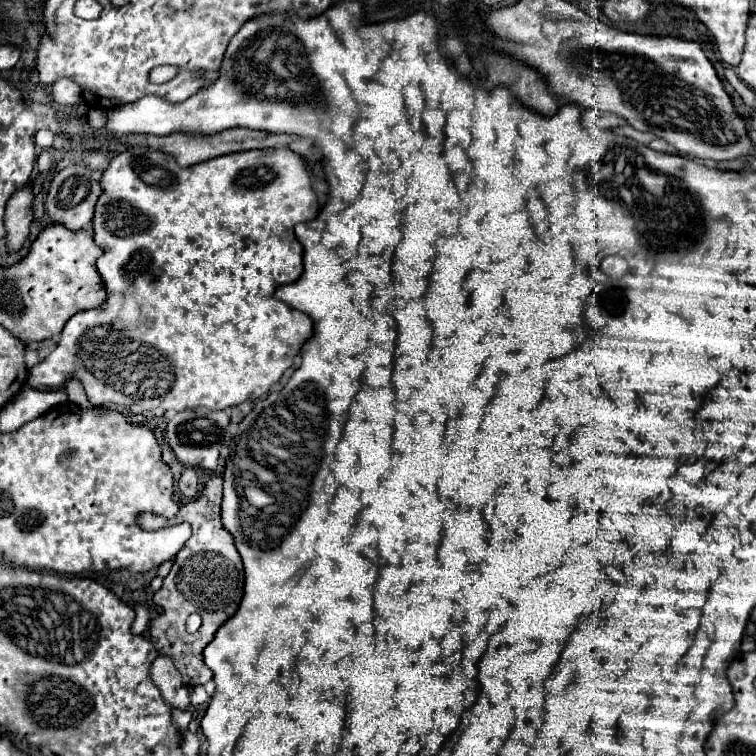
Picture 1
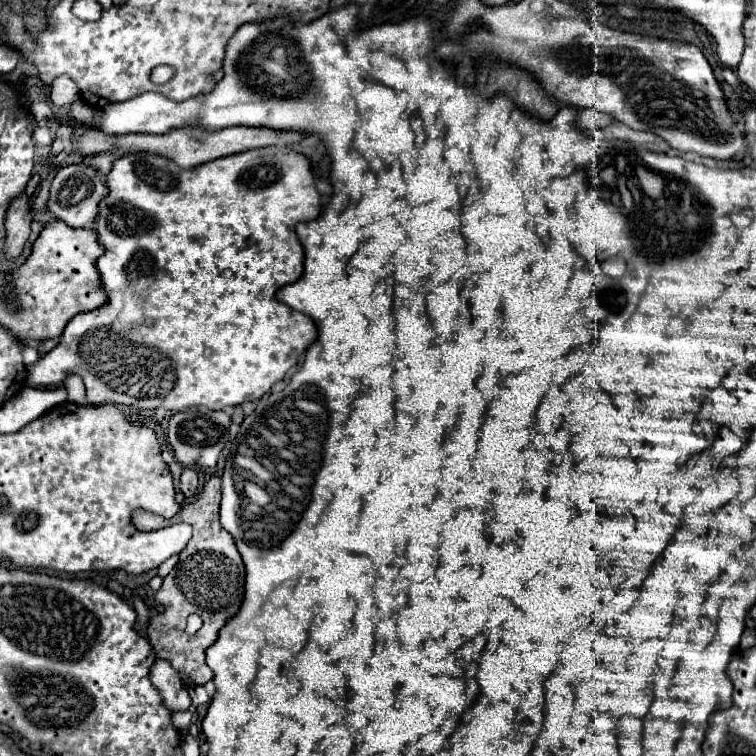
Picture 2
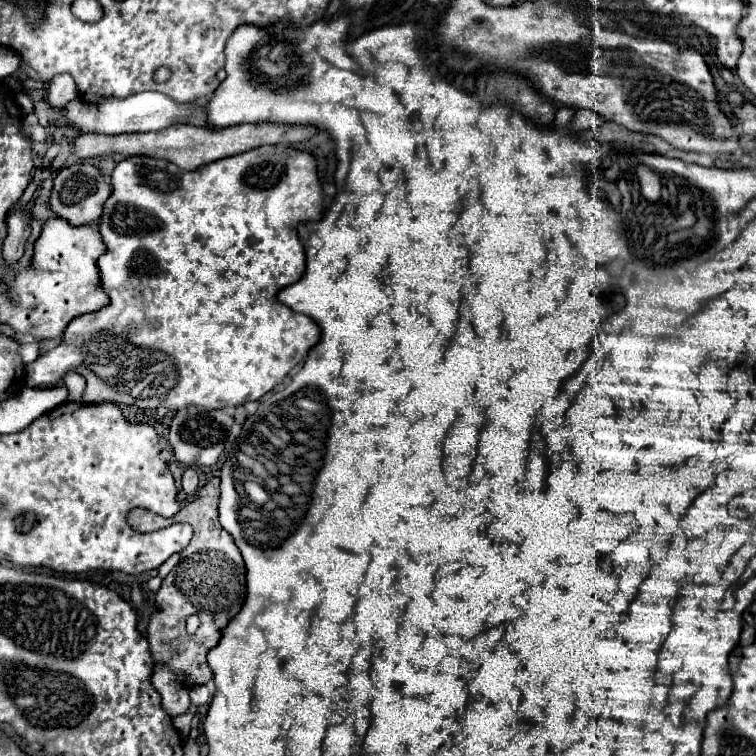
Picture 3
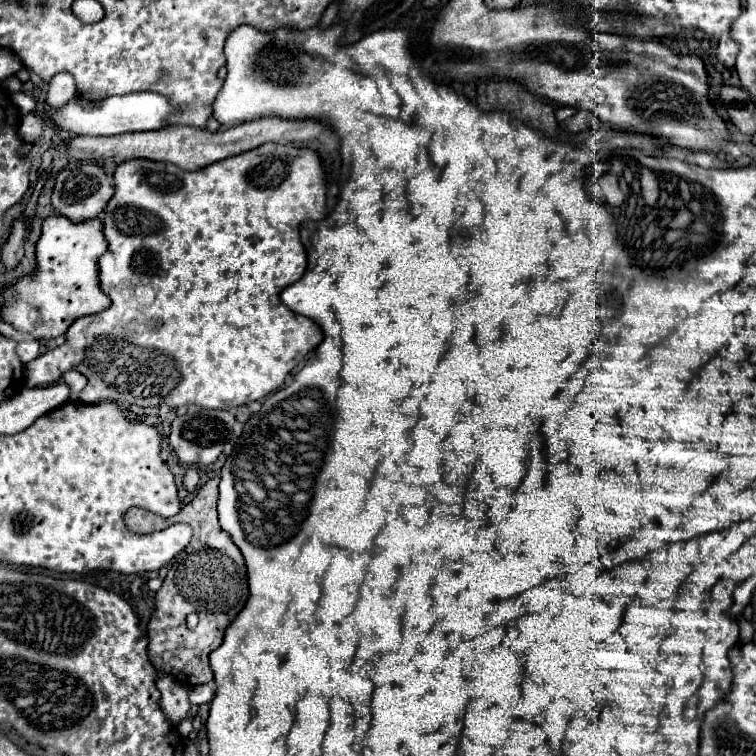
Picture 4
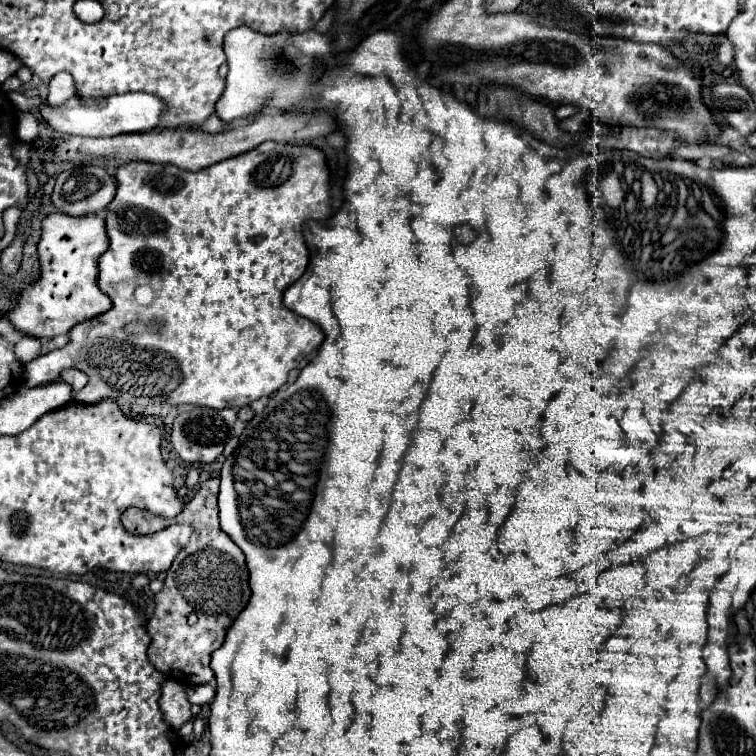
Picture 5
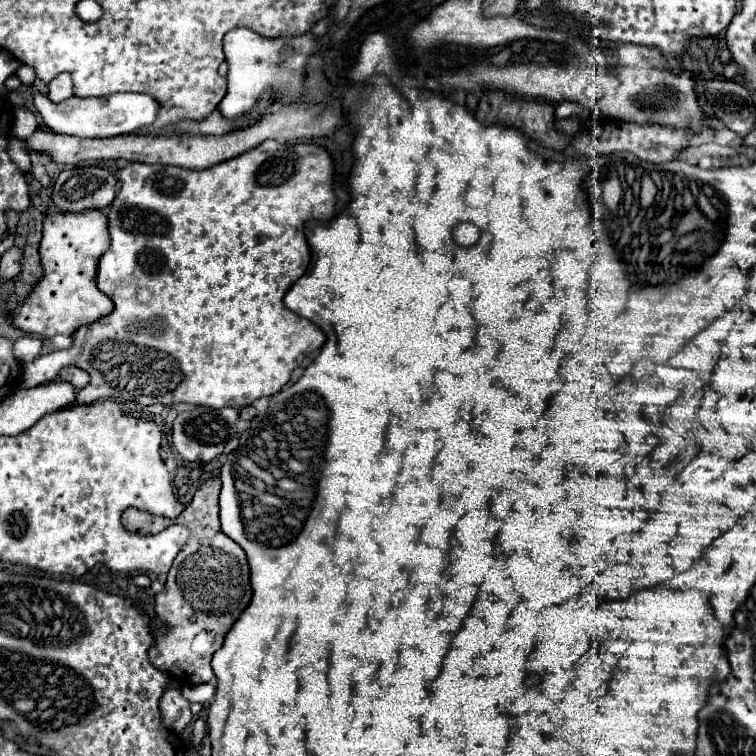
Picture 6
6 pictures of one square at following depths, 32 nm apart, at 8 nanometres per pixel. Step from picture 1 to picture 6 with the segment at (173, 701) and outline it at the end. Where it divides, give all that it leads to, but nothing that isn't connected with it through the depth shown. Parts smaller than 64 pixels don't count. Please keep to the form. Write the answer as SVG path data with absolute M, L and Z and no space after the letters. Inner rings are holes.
M168 686L164 690L160 698L160 712L162 712L162 724L176 734L180 734L184 726L192 722L190 702L182 696L182 690L176 686Z

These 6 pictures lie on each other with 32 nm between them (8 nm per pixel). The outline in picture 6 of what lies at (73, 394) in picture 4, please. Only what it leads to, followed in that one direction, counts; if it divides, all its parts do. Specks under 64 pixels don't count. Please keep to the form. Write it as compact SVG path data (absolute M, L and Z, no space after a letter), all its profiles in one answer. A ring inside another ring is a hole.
M68 366L68 368L62 368L62 370L60 370L60 380L70 382L76 390L82 390L82 388L88 384L90 376L88 376L84 370L80 370L80 368Z

